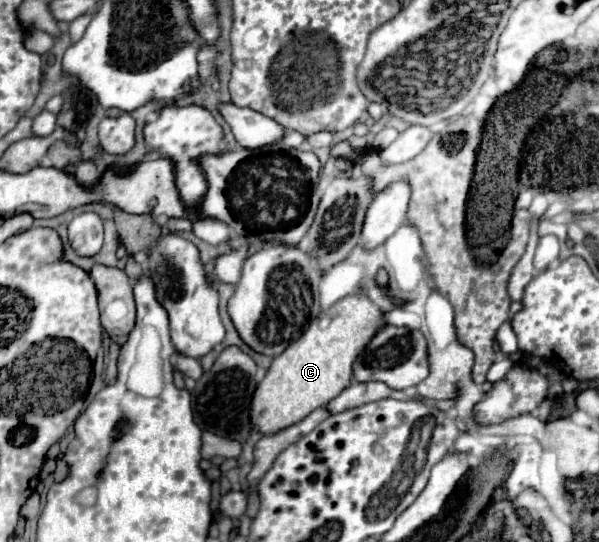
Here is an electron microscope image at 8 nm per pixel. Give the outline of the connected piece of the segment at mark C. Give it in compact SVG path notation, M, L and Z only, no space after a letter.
M364 292L346 296L330 310L322 312L316 320L310 322L308 330L296 342L292 342L280 356L272 360L264 380L260 382L260 386L256 386L256 394L252 396L252 426L262 434L276 434L276 430L284 430L284 426L292 426L304 420L312 410L326 406L350 384L354 360L366 348L366 344L380 326L382 326L382 312Z

